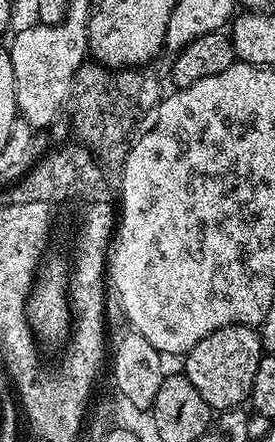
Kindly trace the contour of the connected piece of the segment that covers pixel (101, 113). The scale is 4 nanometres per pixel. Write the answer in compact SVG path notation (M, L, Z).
M93 60L83 62L74 77L72 107L74 106L74 134L79 143L91 152L125 147L131 141L130 133L145 114L153 115L164 97L162 82L153 65L112 70Z

